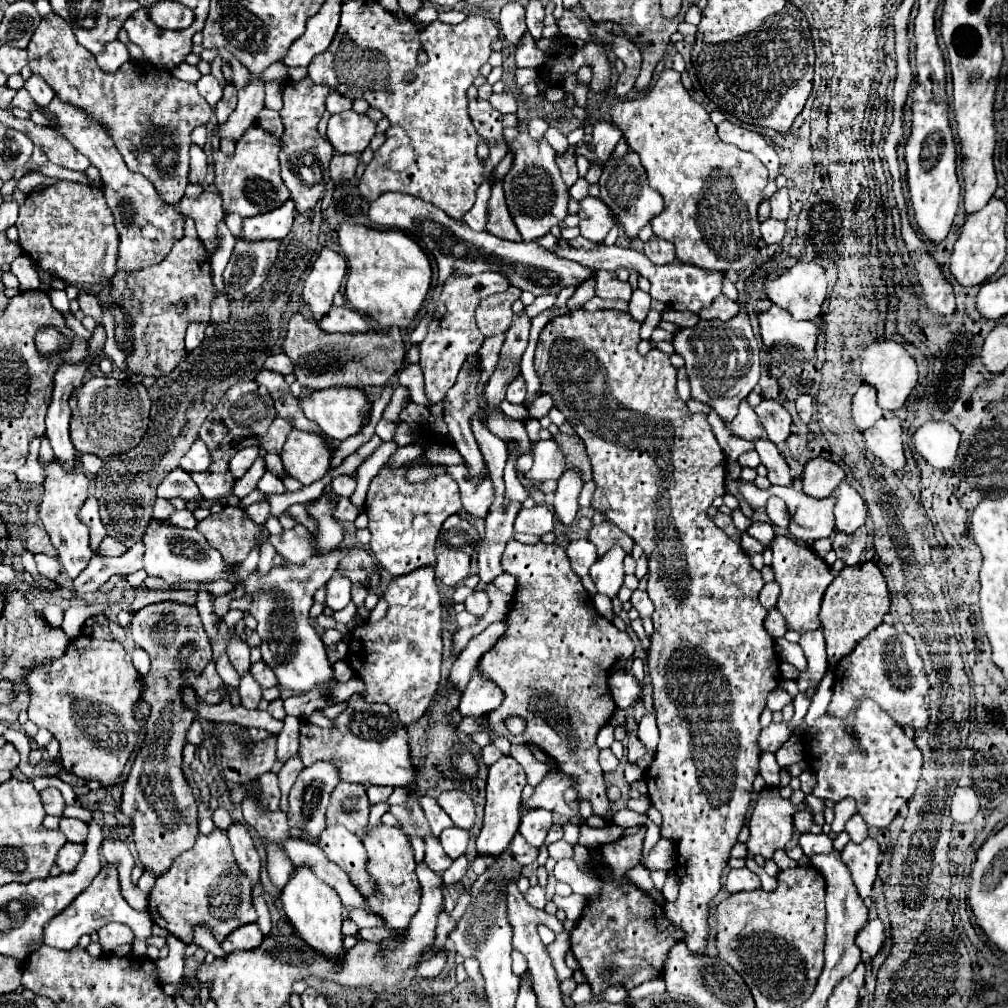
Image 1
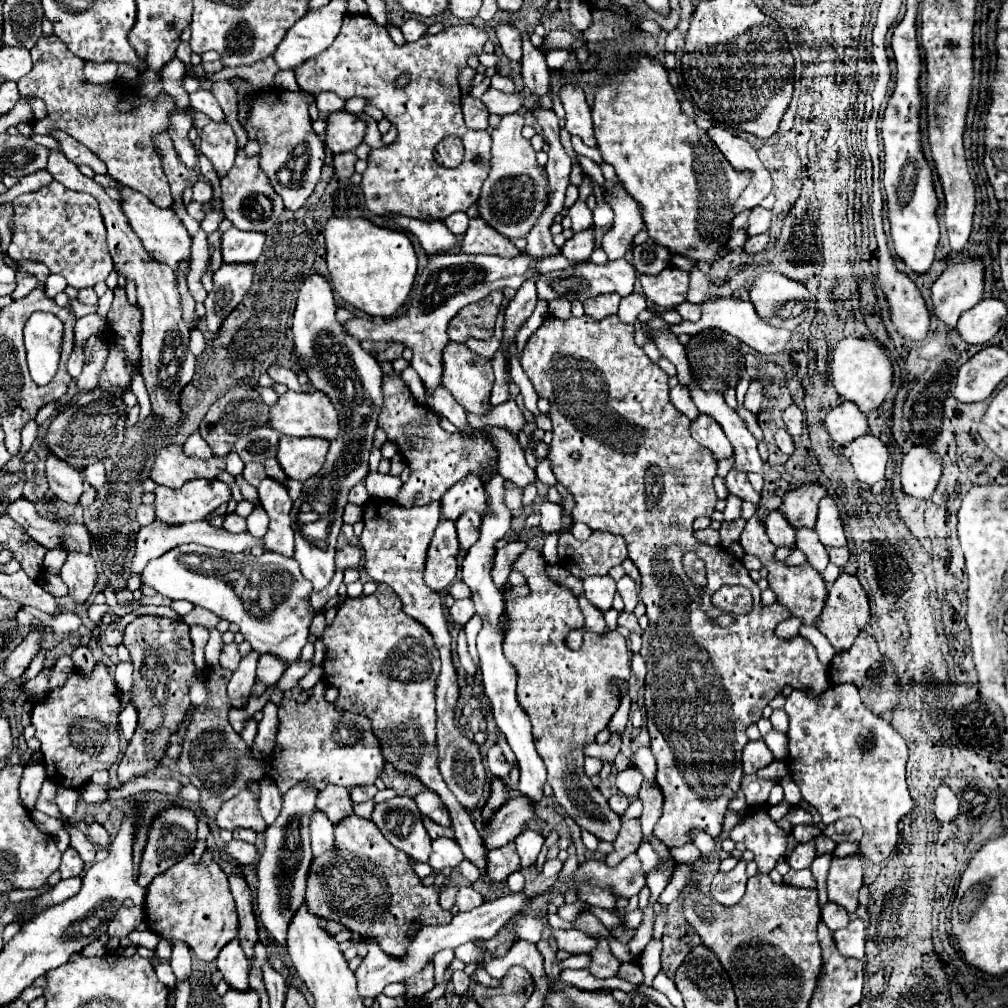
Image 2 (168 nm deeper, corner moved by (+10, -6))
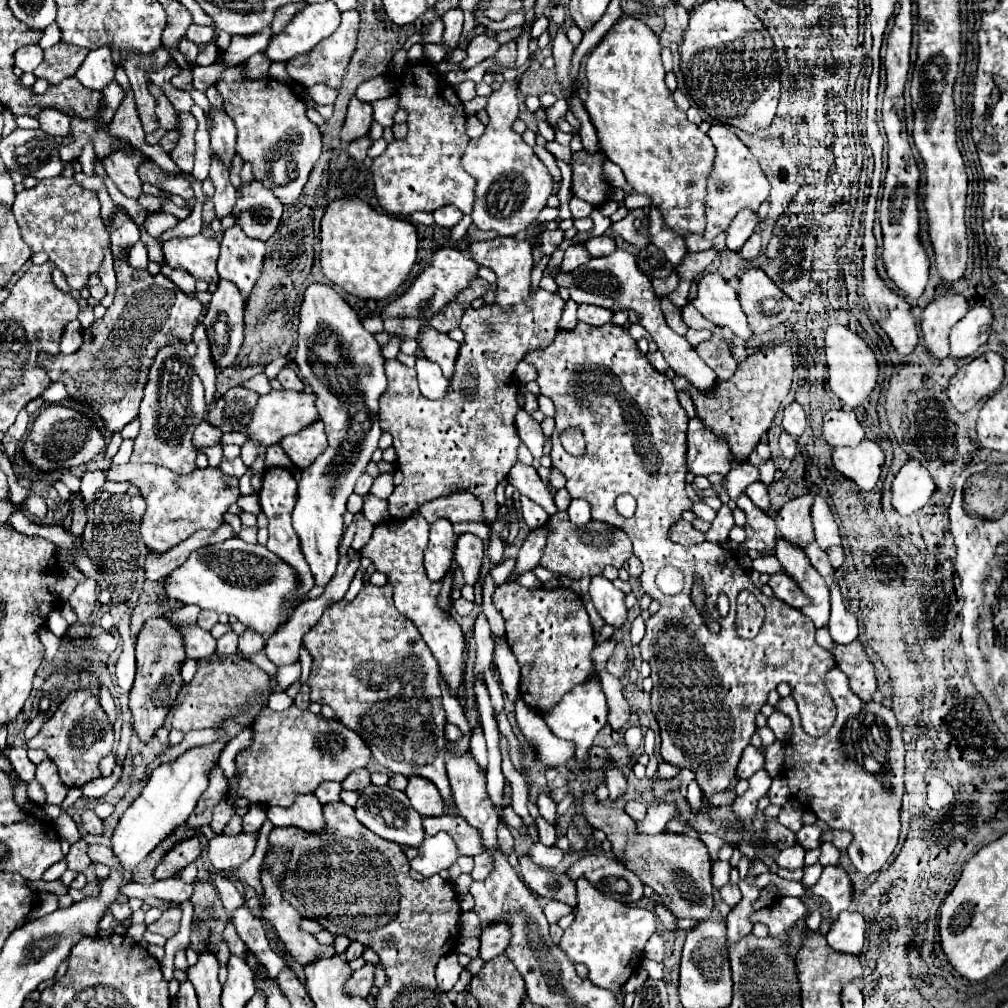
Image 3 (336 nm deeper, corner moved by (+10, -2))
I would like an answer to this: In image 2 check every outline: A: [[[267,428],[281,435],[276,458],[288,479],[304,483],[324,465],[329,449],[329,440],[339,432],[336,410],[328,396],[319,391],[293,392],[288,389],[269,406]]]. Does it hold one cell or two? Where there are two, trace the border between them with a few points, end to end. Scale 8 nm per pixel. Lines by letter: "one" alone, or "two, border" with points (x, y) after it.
A: two, border (281, 435), (295, 438), (316, 436), (324, 437), (328, 440)

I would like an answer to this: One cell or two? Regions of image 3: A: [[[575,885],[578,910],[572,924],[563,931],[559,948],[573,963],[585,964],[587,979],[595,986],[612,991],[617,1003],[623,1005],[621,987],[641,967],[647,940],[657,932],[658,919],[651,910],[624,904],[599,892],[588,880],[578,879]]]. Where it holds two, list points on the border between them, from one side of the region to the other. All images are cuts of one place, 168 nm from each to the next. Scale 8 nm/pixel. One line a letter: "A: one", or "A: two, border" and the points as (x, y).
A: one

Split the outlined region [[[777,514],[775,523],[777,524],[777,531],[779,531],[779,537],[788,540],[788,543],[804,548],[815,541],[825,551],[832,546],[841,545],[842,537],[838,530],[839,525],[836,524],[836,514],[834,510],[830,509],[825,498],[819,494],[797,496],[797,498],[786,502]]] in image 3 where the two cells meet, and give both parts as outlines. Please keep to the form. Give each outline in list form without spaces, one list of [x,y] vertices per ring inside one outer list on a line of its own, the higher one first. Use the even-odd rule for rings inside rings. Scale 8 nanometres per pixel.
[[[812,493],[797,496],[779,509],[775,523],[781,539],[786,539],[788,543],[796,544],[797,547],[802,548],[815,541],[811,514],[815,495]]]
[[[816,494],[811,508],[815,542],[826,549],[841,545],[842,537],[836,524],[836,514],[830,509],[824,497]]]

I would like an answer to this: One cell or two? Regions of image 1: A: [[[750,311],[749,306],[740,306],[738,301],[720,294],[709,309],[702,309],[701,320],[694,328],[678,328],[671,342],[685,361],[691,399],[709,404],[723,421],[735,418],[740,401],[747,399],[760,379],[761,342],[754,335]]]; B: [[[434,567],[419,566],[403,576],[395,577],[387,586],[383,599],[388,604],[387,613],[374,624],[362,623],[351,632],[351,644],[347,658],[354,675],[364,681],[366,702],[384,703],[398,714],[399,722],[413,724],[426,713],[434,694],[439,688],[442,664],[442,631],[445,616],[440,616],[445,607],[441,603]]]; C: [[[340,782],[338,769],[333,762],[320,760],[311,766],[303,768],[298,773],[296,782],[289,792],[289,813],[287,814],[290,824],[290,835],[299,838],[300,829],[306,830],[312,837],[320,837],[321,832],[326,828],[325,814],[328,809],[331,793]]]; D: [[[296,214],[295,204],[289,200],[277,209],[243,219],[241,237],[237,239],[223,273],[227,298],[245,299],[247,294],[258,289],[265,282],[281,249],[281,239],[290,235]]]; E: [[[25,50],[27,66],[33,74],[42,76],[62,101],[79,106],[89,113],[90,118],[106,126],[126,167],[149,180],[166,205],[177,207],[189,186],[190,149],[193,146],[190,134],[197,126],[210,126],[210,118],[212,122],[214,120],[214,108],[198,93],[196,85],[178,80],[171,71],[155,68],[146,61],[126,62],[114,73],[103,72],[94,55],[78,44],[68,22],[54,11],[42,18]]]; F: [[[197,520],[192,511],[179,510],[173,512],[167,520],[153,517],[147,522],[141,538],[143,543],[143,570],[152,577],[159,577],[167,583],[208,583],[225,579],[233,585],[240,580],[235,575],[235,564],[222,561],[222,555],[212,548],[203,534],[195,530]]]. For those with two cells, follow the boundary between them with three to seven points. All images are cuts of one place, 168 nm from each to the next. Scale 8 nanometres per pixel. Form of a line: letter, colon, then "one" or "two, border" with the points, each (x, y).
A: two, border (740, 306), (736, 313), (727, 320), (716, 318), (701, 319)
B: one
C: one
D: two, border (241, 237), (248, 240), (280, 239)
E: one
F: two, border (166, 520), (181, 527), (194, 529)

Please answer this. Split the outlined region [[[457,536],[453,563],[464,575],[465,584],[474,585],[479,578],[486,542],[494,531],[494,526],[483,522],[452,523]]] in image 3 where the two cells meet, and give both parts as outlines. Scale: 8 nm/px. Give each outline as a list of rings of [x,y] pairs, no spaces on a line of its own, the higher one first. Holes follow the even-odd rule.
[[[458,522],[452,523],[453,530],[456,536],[463,534],[464,532],[470,532],[471,534],[476,534],[481,540],[487,542],[491,536],[491,533],[494,531],[494,526],[488,525],[487,523],[483,522]]]
[[[464,532],[457,536],[453,563],[464,575],[465,584],[474,585],[476,583],[485,554],[486,542],[476,534]]]

